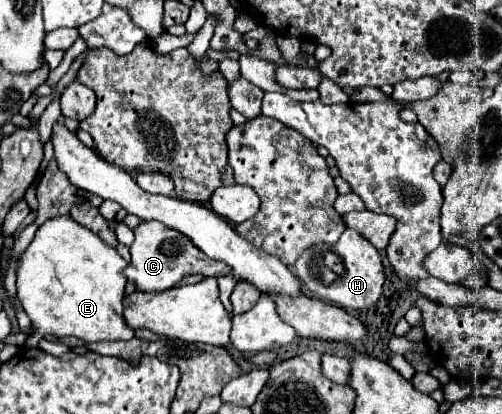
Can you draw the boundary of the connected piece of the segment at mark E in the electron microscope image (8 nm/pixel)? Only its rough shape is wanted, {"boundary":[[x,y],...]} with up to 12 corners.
{"boundary":[[70,215],[18,257],[36,327],[128,341],[126,261]]}

